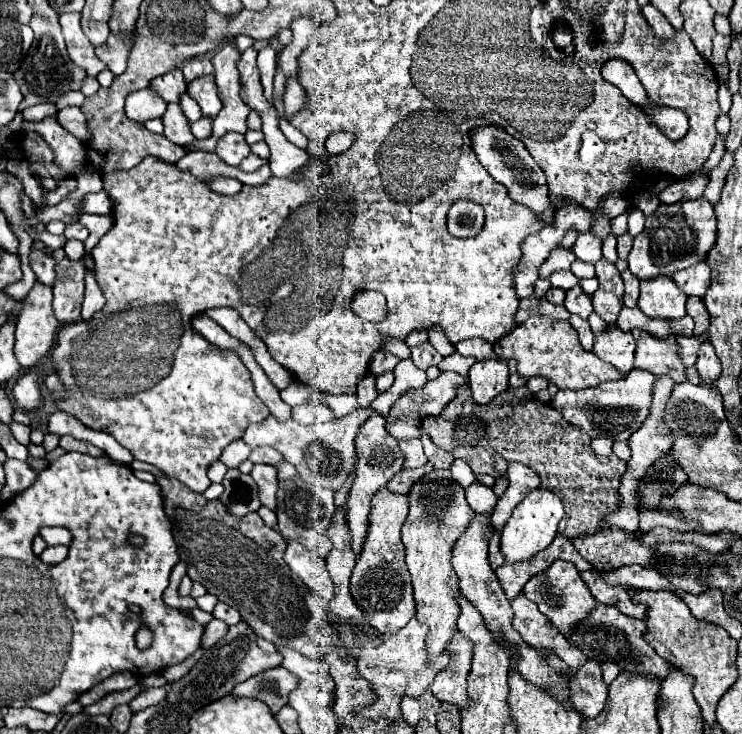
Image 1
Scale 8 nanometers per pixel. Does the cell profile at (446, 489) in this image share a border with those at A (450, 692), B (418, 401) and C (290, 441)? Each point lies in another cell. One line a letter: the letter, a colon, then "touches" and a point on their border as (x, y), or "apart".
A: touches (450, 640)
B: apart
C: apart

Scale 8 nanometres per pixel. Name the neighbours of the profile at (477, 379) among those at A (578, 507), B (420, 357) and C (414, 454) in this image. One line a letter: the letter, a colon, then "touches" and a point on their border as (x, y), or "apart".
A: touches (486, 402)
B: apart
C: apart

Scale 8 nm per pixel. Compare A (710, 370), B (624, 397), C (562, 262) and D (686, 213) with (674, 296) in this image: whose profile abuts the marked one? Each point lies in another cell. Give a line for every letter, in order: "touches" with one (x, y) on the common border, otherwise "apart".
A: apart
B: apart
C: apart
D: touches (656, 277)

